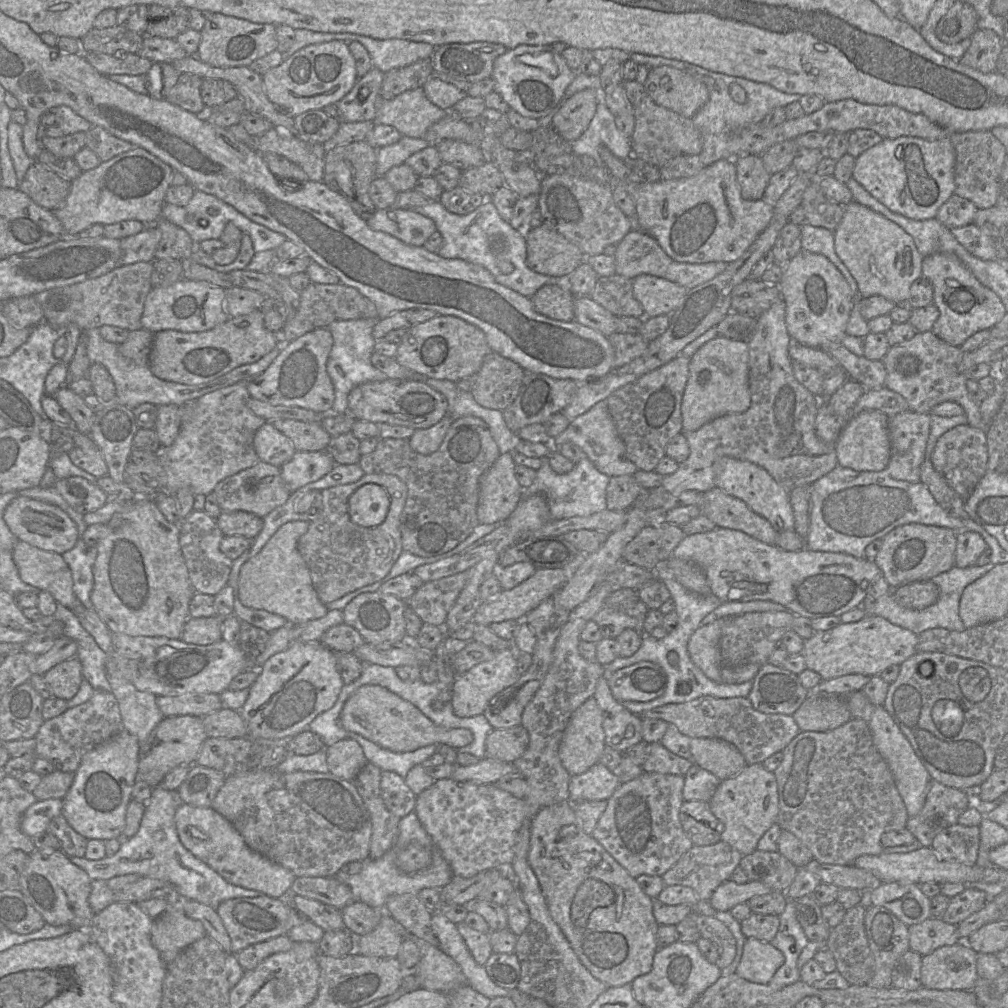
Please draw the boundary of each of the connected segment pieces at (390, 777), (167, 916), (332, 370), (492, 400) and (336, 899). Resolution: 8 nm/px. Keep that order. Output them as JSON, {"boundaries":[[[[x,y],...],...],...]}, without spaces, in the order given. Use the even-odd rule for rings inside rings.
{"boundaries":[[[[381,771],[380,789],[387,808],[397,817],[402,818],[414,811],[416,795],[397,773]]],[[[170,901],[168,908],[160,916],[153,919],[150,934],[151,942],[159,951],[165,964],[174,960],[186,947],[207,935],[200,921],[189,918],[181,908],[172,905]]],[[[354,319],[335,321],[327,329],[333,336],[333,346],[327,362],[327,372],[335,388],[335,400],[331,414],[348,413],[348,394],[359,384],[370,381],[383,381],[387,376],[371,363],[376,343],[373,329],[378,319]]],[[[490,351],[480,369],[469,378],[469,391],[476,402],[486,408],[503,411],[516,399],[526,371],[516,362]]],[[[296,877],[289,893],[297,894],[309,899],[342,910],[357,901],[350,887],[332,877]]]]}

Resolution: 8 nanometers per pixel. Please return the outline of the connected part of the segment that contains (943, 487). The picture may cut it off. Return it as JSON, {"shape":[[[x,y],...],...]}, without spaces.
{"shape":[[[925,459],[921,465],[920,481],[924,483],[937,503],[952,516],[969,518],[965,511],[965,500],[959,496],[934,469],[931,459]]]}

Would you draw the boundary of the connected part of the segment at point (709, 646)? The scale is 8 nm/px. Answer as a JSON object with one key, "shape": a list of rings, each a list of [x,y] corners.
{"shape":[[[720,618],[697,628],[688,641],[689,656],[706,677],[719,684],[752,681],[762,665],[747,664],[733,668],[722,665],[719,643],[725,621],[726,618]]]}

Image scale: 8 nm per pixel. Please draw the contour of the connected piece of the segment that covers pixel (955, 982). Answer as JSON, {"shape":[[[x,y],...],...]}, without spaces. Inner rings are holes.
{"shape":[[[959,941],[922,956],[922,987],[937,990],[972,990],[979,979],[977,952]]]}

